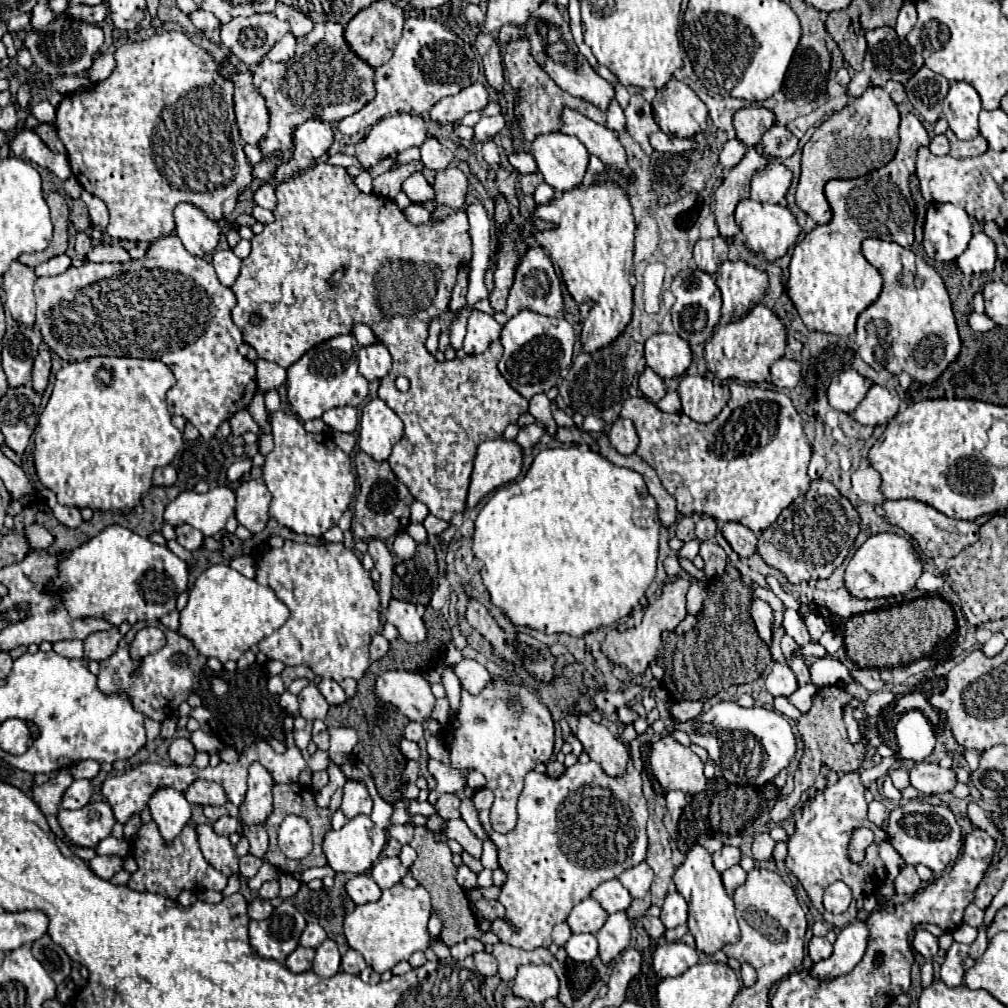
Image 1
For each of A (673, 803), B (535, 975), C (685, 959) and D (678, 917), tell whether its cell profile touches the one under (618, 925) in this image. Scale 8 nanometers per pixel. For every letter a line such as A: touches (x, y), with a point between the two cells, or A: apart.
A: apart
B: apart
C: apart
D: apart

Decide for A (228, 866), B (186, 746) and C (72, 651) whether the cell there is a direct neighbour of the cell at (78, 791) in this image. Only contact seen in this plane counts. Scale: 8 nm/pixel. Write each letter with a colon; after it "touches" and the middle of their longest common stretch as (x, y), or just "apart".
A: apart
B: apart
C: apart

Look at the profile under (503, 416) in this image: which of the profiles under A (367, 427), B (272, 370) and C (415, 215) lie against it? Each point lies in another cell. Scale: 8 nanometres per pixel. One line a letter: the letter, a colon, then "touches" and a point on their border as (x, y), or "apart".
A: touches (400, 420)
B: touches (273, 361)
C: touches (413, 222)

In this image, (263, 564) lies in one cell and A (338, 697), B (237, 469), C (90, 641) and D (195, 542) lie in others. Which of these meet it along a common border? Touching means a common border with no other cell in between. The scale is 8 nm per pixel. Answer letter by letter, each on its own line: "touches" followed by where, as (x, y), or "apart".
A: touches (331, 679)
B: apart
C: apart
D: apart

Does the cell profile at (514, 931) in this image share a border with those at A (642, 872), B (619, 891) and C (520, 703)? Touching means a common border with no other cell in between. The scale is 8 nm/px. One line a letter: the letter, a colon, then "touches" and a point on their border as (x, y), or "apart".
A: touches (629, 868)
B: touches (602, 882)
C: touches (515, 806)

